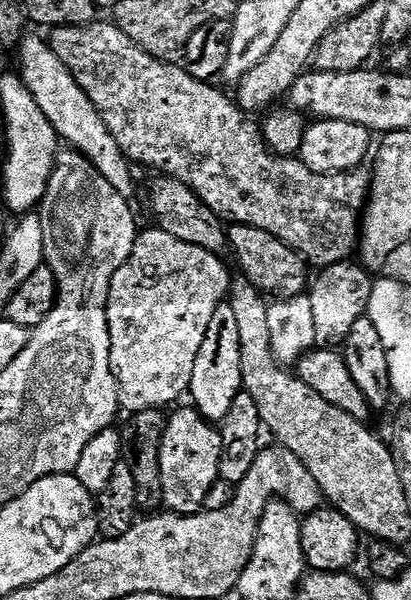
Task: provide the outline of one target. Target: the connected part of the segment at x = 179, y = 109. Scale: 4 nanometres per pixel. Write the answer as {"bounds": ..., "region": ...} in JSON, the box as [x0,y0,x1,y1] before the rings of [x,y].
{"bounds":[47,19,373,267],"region":[[[98,19],[91,25],[59,25],[50,33],[53,33],[51,35],[48,34],[47,37],[50,48],[70,69],[70,73],[78,81],[79,87],[86,92],[87,98],[98,109],[103,122],[105,122],[108,130],[111,131],[111,135],[115,137],[116,143],[121,148],[123,156],[127,157],[130,162],[137,165],[138,163],[150,165],[153,169],[161,169],[157,171],[174,177],[175,180],[181,181],[195,195],[199,195],[199,199],[203,199],[203,203],[207,203],[207,207],[211,207],[211,211],[215,211],[215,215],[219,215],[226,222],[233,225],[250,225],[275,235],[275,239],[287,243],[293,250],[300,253],[310,266],[324,267],[326,265],[334,265],[340,261],[350,260],[358,252],[359,238],[363,228],[363,214],[369,199],[369,187],[373,183],[373,174],[368,168],[358,167],[349,170],[348,173],[316,173],[311,171],[311,167],[307,167],[304,161],[297,157],[277,156],[272,149],[266,146],[262,126],[258,122],[256,125],[249,118],[252,116],[242,109],[240,104],[230,94],[229,98],[227,94],[220,93],[216,89],[216,84],[195,79],[189,74],[188,68],[182,67],[180,64],[177,66],[177,63],[160,61],[158,57],[153,57],[147,51],[143,51],[143,47],[139,47],[139,43],[135,43],[135,39],[128,37],[116,23],[109,22],[108,25],[104,19]]]}

